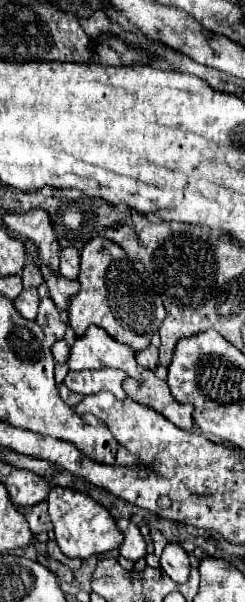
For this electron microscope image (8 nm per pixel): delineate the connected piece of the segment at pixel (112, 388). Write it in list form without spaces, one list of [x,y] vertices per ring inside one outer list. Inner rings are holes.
[[[84,369],[84,371],[68,371],[64,385],[80,395],[92,395],[100,391],[114,393],[116,399],[126,399],[122,391],[122,381],[126,373],[118,369]]]

